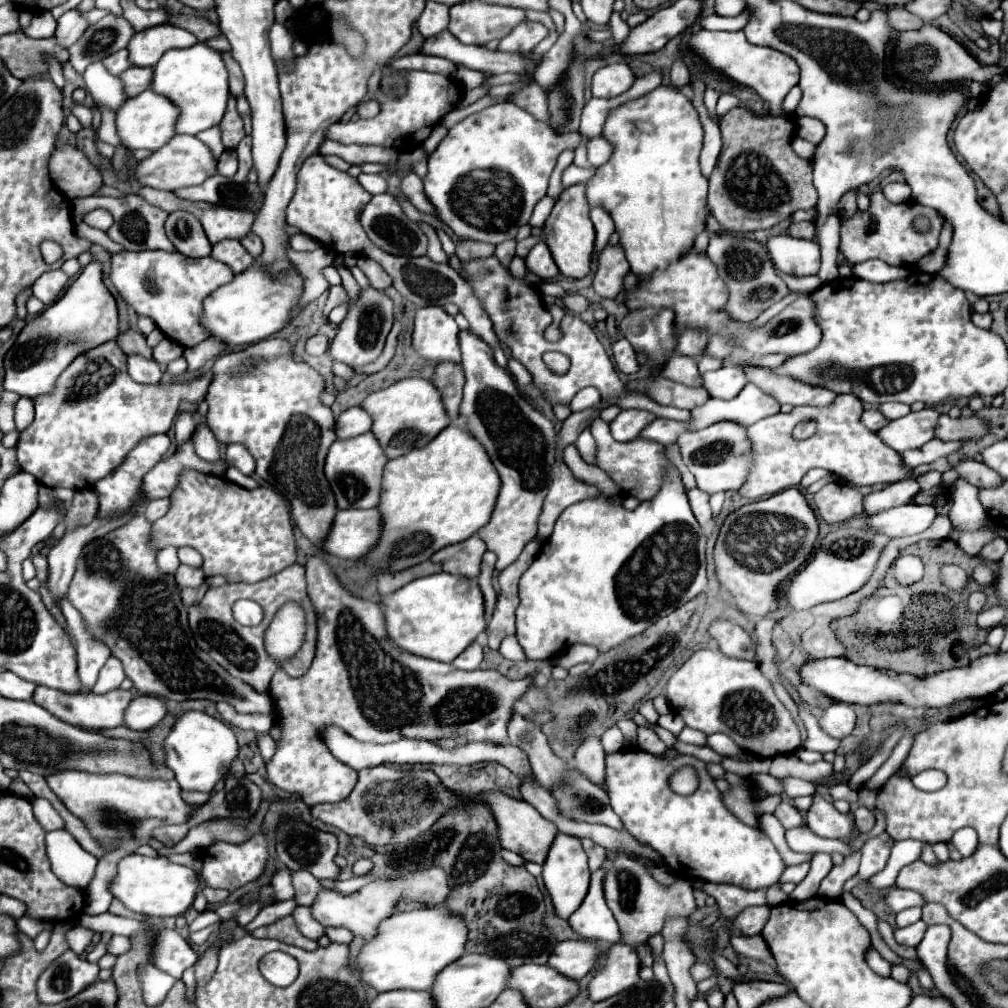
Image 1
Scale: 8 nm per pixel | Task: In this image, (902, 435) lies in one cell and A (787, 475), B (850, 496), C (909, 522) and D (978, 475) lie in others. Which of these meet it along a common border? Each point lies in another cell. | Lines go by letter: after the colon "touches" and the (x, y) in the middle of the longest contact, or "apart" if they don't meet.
A: touches (887, 443)
B: apart
C: apart
D: apart

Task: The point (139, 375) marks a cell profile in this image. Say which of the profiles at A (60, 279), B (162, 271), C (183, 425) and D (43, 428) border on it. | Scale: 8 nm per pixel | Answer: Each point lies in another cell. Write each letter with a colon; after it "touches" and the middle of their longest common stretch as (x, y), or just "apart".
A: apart
B: apart
C: apart
D: touches (133, 379)

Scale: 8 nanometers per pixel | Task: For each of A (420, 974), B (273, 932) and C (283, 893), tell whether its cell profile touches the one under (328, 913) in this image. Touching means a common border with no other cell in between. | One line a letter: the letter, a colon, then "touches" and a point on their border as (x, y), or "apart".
A: touches (379, 927)
B: apart
C: apart

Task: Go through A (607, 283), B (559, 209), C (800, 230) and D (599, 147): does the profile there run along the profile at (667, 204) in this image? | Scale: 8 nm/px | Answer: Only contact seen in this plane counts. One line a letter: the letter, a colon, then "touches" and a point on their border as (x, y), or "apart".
A: touches (625, 255)
B: touches (586, 196)
C: apart
D: touches (611, 153)

